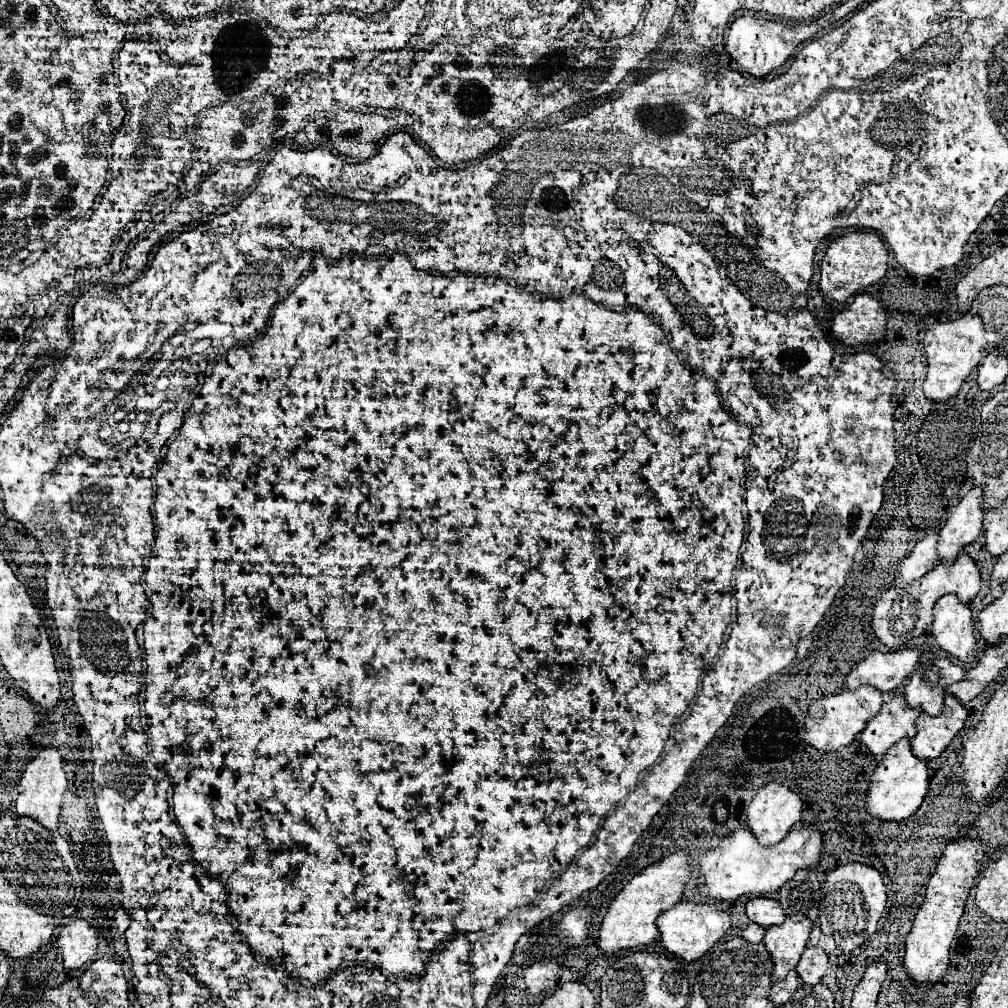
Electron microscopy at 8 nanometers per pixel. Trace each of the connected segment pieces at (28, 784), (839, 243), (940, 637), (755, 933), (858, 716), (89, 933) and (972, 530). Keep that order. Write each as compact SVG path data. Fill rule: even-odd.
M46 747L38 751L38 757L34 757L34 761L30 761L30 765L26 765L26 769L22 769L22 781L18 781L18 797L14 797L14 803L10 803L10 815L30 817L36 823L40 823L42 827L46 827L48 831L56 831L58 821L60 821L60 811L62 811L62 799L64 799L66 783L68 783L64 765L62 765L62 755L54 747ZM40 791L42 791L42 795L40 795Z
M854 231L848 235L842 235L830 243L826 249L826 257L822 259L822 279L820 279L820 291L838 301L844 303L848 297L854 297L864 287L874 285L886 275L888 269L888 249L884 241L872 233L872 231Z
M944 595L934 605L932 635L942 651L962 663L972 663L978 655L974 615L970 607L954 595Z
M750 923L750 925L744 929L742 935L744 935L744 939L750 941L750 943L760 943L762 937L764 937L764 929L762 929L760 925L756 925L756 923Z
M860 687L856 691L842 691L824 699L818 699L808 707L804 715L804 741L820 751L834 751L838 747L850 745L858 733L866 727L866 723L880 711L884 699L882 693L874 687Z
M70 919L66 925L60 927L58 943L64 967L68 971L82 969L96 955L96 929L84 919Z
M972 487L970 493L964 499L960 499L960 503L952 509L950 519L938 533L936 553L942 563L954 561L954 557L958 557L958 553L962 553L962 549L968 543L980 537L984 517L980 503L982 503L982 489Z

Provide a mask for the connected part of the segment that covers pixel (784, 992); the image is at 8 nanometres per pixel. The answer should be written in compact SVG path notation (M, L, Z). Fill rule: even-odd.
M790 971L790 973L786 975L786 979L776 981L776 983L772 985L772 989L770 989L770 995L768 995L770 1001L774 1003L774 1007L784 1005L784 1003L790 999L790 995L794 995L794 991L798 989L798 985L800 985L800 979L798 979L796 971Z

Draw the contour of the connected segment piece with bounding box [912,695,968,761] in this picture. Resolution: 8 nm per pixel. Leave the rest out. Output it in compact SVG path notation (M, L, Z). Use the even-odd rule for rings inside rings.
M946 695L944 709L938 717L932 717L928 713L920 713L916 721L916 737L912 739L912 751L918 759L930 761L936 759L948 743L954 739L954 735L964 727L964 721L968 717L968 711L964 705L960 705L952 695ZM950 713L954 721L950 721Z

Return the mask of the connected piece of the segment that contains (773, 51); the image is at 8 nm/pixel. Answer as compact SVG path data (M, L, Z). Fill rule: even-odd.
M850 1L838 5L834 11L830 11L828 15L824 15L818 21L812 23L800 23L800 25L784 25L784 23L774 23L768 19L758 19L758 17L738 17L728 31L728 41L726 41L726 51L728 55L742 67L742 71L754 75L754 77L766 77L768 73L776 71L778 67L782 67L788 57L794 53L794 49L808 41L810 37L814 37L828 21L836 21L842 19L846 13L850 13L854 9L854 5Z

